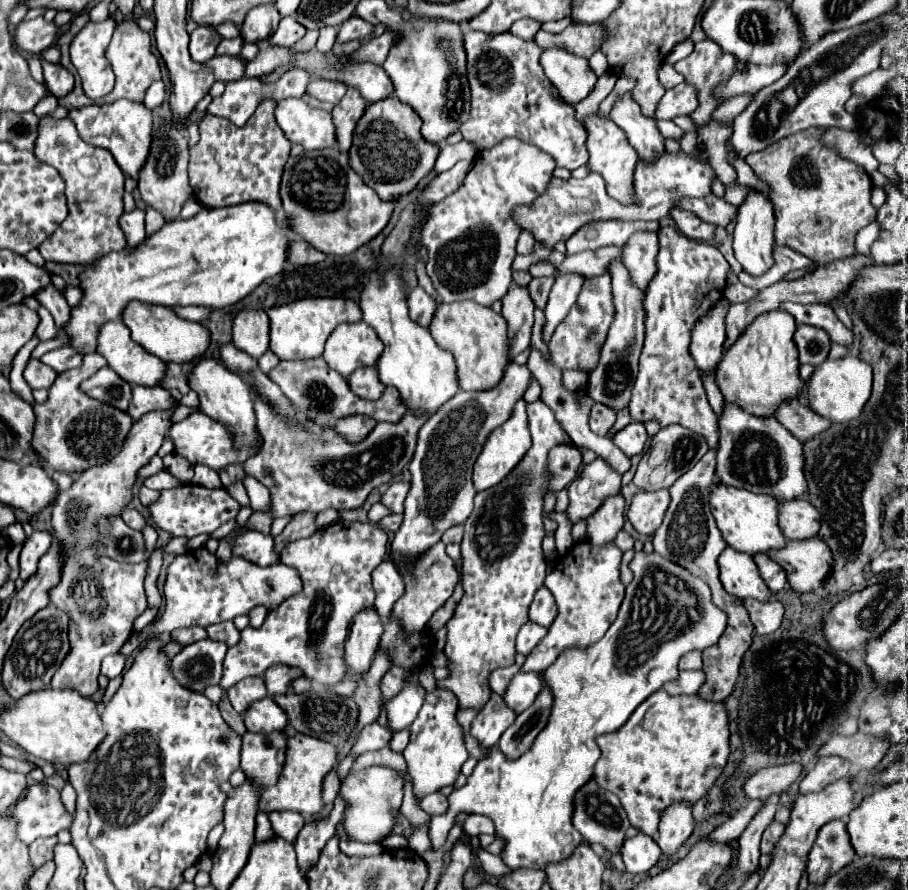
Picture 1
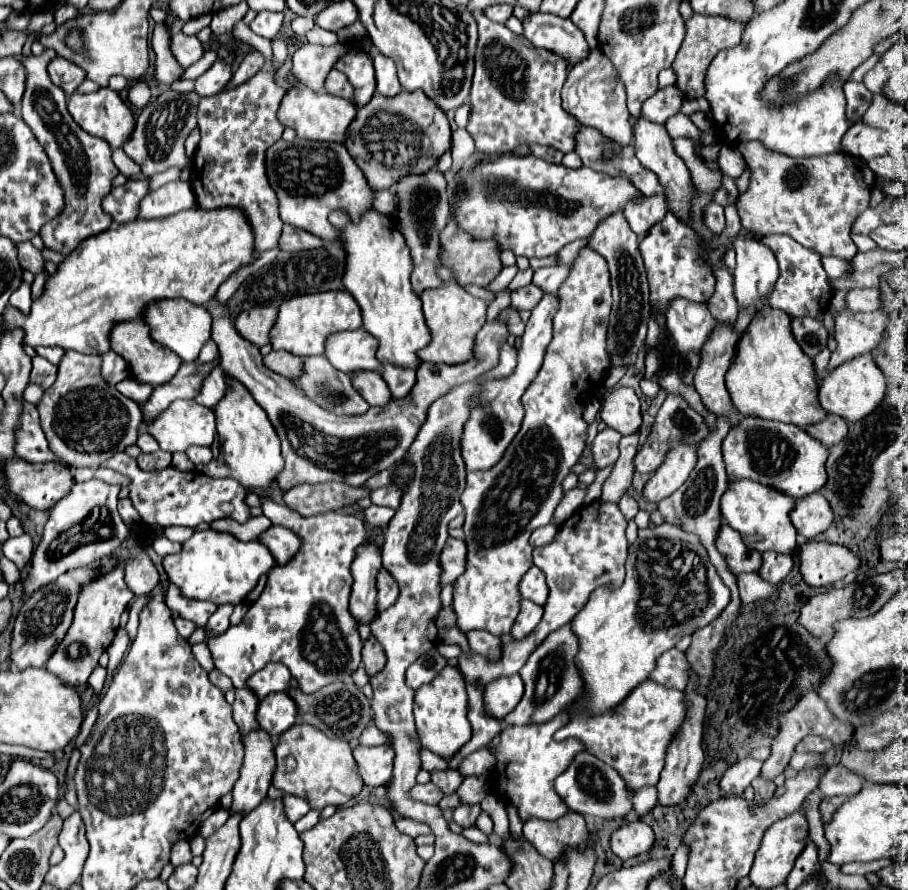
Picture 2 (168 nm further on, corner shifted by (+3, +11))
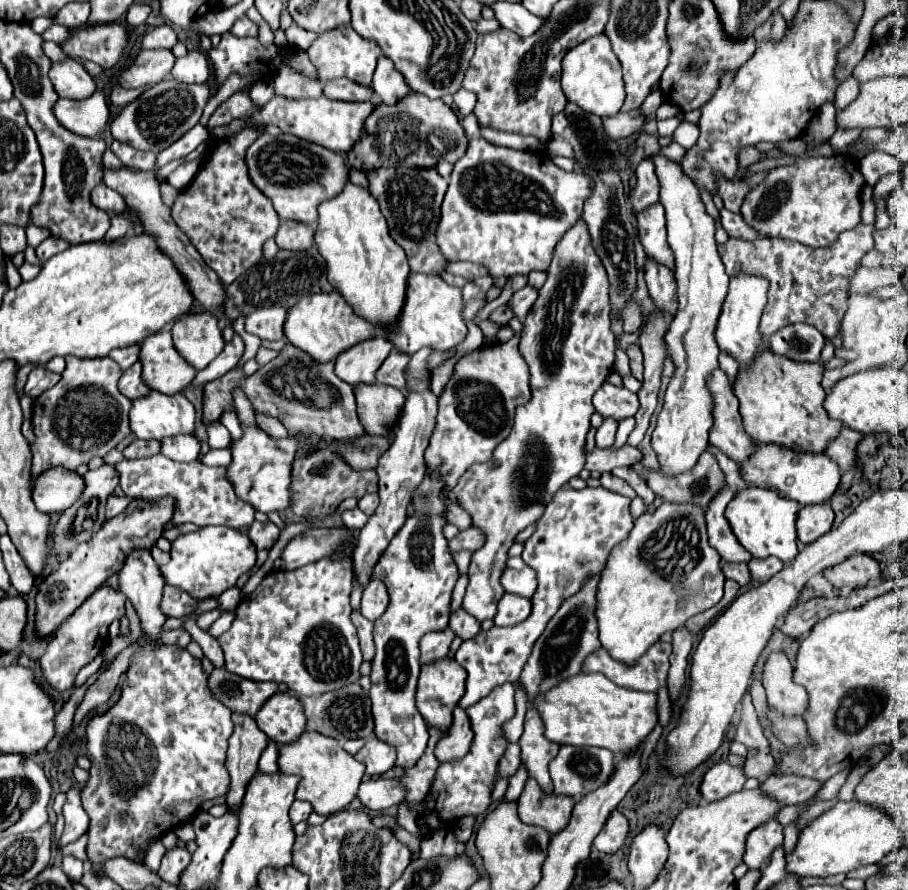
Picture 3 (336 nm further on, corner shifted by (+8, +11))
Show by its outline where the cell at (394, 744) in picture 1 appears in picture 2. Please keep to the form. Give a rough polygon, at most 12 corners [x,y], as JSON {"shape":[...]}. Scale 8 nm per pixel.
{"shape":[[373,723],[361,733],[361,745],[389,745],[389,737]]}

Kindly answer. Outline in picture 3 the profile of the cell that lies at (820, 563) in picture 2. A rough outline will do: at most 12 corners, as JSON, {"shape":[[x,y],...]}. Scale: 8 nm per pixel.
{"shape":[[854,555],[826,569],[836,587],[864,587],[886,579],[870,555]]}

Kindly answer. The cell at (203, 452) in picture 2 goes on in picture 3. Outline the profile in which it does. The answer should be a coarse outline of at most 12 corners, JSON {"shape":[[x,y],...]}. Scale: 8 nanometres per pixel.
{"shape":[[192,435],[160,441],[160,453],[172,461],[196,461],[200,443]]}

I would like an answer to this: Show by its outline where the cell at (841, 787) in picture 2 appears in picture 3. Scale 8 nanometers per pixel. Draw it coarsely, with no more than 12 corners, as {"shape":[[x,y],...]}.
{"shape":[[768,777],[760,791],[796,805],[818,793],[822,783],[806,777]]}

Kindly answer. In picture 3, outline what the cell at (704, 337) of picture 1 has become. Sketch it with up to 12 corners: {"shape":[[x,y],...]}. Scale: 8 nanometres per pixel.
{"shape":[[646,257],[644,279],[650,297],[676,313],[672,271]]}

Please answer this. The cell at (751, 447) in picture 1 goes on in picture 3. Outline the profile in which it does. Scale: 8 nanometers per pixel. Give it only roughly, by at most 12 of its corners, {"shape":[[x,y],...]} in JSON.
{"shape":[[756,443],[742,477],[800,505],[830,501],[840,467],[824,453]]}

